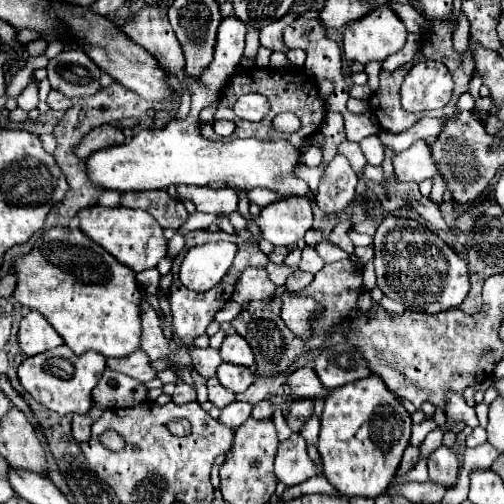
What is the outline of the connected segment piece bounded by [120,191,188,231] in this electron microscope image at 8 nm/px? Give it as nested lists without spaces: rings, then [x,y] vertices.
[[[132,191],[128,195],[122,195],[120,205],[148,211],[160,221],[162,229],[178,231],[188,219],[184,203],[172,199],[166,191]]]

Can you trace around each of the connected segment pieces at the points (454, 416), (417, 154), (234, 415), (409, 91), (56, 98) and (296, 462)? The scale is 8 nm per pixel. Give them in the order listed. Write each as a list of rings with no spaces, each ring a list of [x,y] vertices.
[[[448,393],[446,411],[448,411],[448,421],[464,421],[464,423],[470,425],[470,427],[478,427],[476,411],[466,405],[466,401],[464,401],[462,395]]]
[[[416,141],[412,147],[396,153],[392,163],[394,163],[394,175],[398,181],[420,183],[424,179],[432,179],[438,171],[432,157],[432,147],[428,141]]]
[[[234,401],[234,403],[230,403],[228,407],[222,409],[222,413],[220,413],[220,421],[222,421],[224,425],[236,429],[236,427],[240,427],[240,425],[252,415],[252,409],[254,409],[254,405],[250,405],[250,403]]]
[[[420,61],[402,83],[402,107],[406,111],[440,109],[450,101],[452,77],[440,61]]]
[[[50,91],[48,95],[48,105],[54,109],[54,111],[68,111],[72,107],[72,101],[68,97],[64,97],[62,93],[58,91]]]
[[[292,435],[290,439],[282,441],[278,445],[276,461],[274,461],[274,475],[278,483],[284,483],[286,487],[298,485],[312,475],[318,475],[316,465],[310,461],[306,453],[306,441],[302,435]]]

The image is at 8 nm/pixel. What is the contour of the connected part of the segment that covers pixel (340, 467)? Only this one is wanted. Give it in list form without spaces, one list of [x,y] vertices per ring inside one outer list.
[[[368,375],[332,389],[324,401],[320,421],[320,441],[316,447],[330,485],[346,497],[376,497],[384,493],[410,441],[412,419],[400,399],[378,375]]]

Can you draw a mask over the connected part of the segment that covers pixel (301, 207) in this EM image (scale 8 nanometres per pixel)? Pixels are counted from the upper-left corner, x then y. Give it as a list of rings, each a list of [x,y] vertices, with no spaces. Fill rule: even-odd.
[[[280,199],[274,201],[254,217],[254,223],[262,229],[262,235],[272,245],[294,245],[312,229],[312,199]]]

